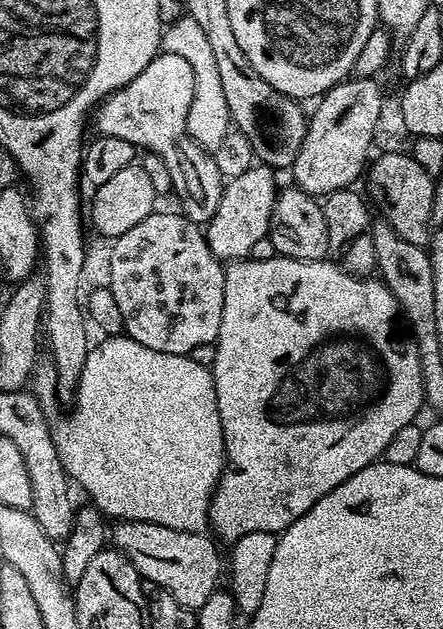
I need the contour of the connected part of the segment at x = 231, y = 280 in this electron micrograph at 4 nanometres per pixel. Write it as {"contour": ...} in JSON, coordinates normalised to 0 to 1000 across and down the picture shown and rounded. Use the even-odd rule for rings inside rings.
{"contour":[[[621,405],[612,413],[533,413],[508,421],[510,440],[506,442],[506,493],[497,506],[497,531],[488,542],[483,560],[483,579],[479,577],[479,590],[483,593],[483,618],[488,620],[488,645],[497,652],[497,677],[506,690],[506,709],[510,711],[510,742],[501,746],[501,762],[492,765],[492,776],[483,781],[483,787],[474,790],[474,831],[472,838],[483,839],[481,851],[494,860],[512,859],[526,862],[544,855],[551,849],[567,849],[571,844],[600,844],[621,849],[643,846],[650,836],[659,836],[659,830],[668,830],[695,811],[704,811],[704,804],[713,798],[722,798],[722,792],[731,792],[731,785],[740,785],[749,779],[758,779],[758,773],[767,773],[767,766],[777,766],[786,760],[795,760],[795,754],[804,754],[813,747],[822,747],[822,741],[847,736],[869,720],[876,703],[885,703],[889,695],[903,684],[912,684],[912,677],[937,672],[946,666],[944,653],[957,649],[957,631],[953,628],[953,596],[948,595],[948,569],[944,568],[944,552],[935,548],[932,539],[921,533],[919,523],[912,520],[910,510],[903,507],[903,491],[894,474],[883,467],[871,453],[853,442],[810,442],[786,436],[767,423],[758,423],[752,413],[738,410],[731,413],[661,413],[648,407]]]}

